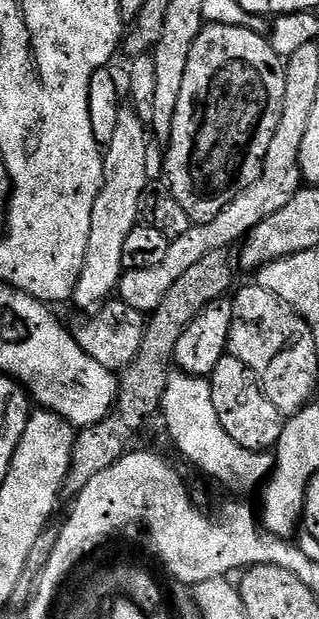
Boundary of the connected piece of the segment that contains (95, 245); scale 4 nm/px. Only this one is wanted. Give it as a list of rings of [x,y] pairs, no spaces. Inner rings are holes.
[[[123,107],[120,120],[116,122],[116,132],[112,135],[112,143],[104,147],[104,179],[100,187],[100,195],[96,195],[96,203],[92,206],[92,227],[88,234],[88,255],[84,255],[84,267],[80,279],[75,282],[72,301],[85,311],[93,311],[103,303],[111,300],[112,294],[118,288],[118,280],[123,275],[124,243],[132,227],[140,223],[140,199],[144,195],[148,184],[146,176],[150,173],[150,145],[147,122],[140,119],[140,115],[132,107]]]

